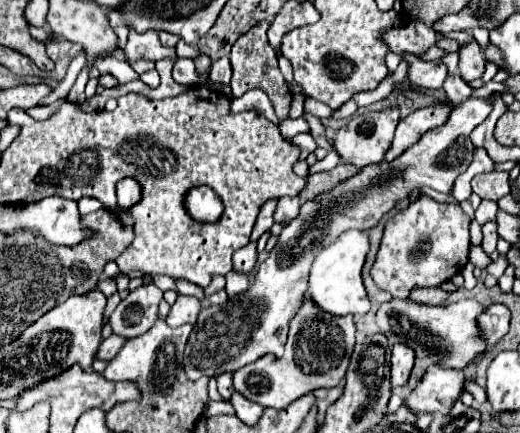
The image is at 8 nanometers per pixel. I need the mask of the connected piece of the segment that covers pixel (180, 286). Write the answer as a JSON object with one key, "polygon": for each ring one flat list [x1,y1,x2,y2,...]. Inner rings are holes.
{"polygon":[[177,280,177,290,179,290,179,294,183,294,183,296,195,296,195,298,205,298,205,294,203,294,203,288,199,288,197,284,191,284,191,282,187,282,187,280]]}

